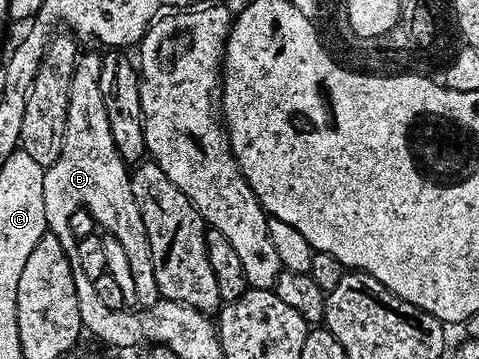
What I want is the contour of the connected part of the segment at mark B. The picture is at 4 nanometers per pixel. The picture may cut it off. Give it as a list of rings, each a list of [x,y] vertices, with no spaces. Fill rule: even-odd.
[[[79,53],[78,63],[72,72],[72,88],[68,92],[68,124],[56,164],[44,169],[44,216],[46,228],[57,238],[68,234],[69,217],[80,209],[87,210],[94,218],[95,227],[115,238],[128,256],[132,281],[136,288],[134,302],[139,307],[150,307],[160,295],[156,288],[156,270],[152,268],[152,248],[144,232],[136,196],[132,196],[131,171],[128,163],[118,154],[108,128],[108,111],[100,97],[100,64],[102,54]]]

